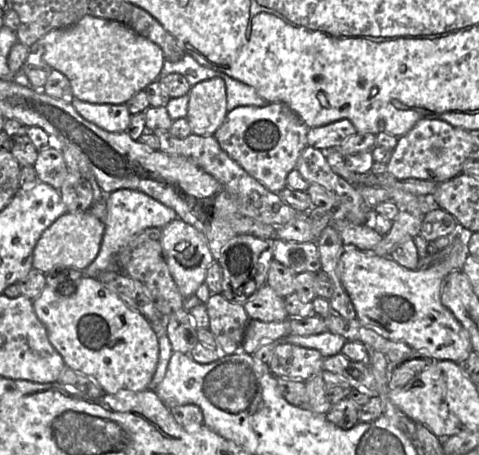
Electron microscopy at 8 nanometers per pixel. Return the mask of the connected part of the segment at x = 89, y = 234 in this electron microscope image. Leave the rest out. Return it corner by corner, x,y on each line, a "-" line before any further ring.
88,210
66,211
46,228
32,252
32,267
48,273
53,269
85,269
97,256
104,233
104,223

